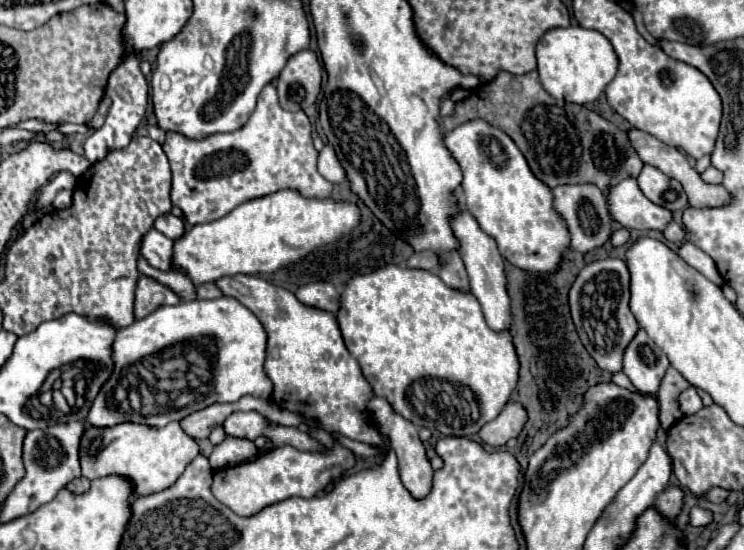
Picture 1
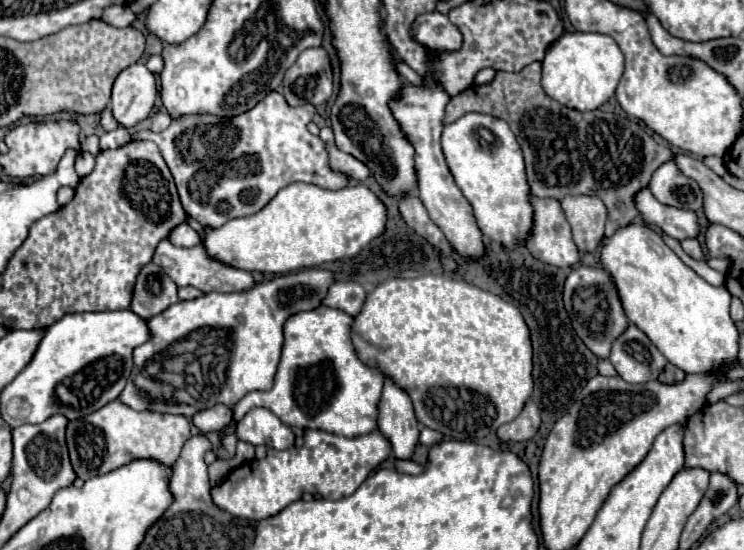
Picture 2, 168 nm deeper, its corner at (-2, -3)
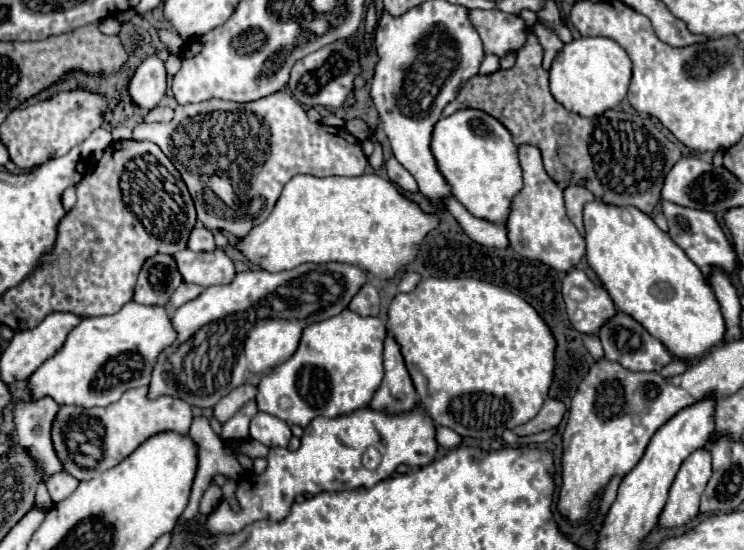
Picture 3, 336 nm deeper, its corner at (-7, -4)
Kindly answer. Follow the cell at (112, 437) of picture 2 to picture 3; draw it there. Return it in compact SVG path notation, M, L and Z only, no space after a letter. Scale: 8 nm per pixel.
M149 386L127 390L115 404L107 408L79 408L65 404L59 406L55 424L51 426L51 440L63 470L77 480L91 480L119 464L139 444L157 432L175 430L179 434L187 434L193 420L191 406L185 400L173 396L159 396L151 400L147 398L147 392Z

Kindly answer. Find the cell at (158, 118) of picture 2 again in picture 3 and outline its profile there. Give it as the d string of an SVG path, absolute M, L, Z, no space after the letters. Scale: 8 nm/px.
M157 106L145 116L143 122L169 122L171 116L173 116L173 110L169 106Z

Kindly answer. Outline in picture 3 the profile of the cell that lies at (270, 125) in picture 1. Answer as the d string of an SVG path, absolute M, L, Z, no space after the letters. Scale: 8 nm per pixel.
M287 92L235 104L227 100L205 100L199 104L183 104L175 108L175 118L167 124L137 124L133 140L151 140L181 172L197 206L197 218L209 230L225 230L235 238L247 236L253 226L267 220L283 186L297 174L311 176L359 176L367 168L367 156L359 140L345 128L331 128L311 122L303 106Z

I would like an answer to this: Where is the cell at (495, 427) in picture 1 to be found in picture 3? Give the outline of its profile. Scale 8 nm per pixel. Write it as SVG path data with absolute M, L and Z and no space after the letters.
M547 398L543 408L539 410L539 414L533 420L529 420L527 424L517 426L513 432L517 436L529 436L529 434L537 434L537 432L543 432L543 430L551 430L551 428L559 426L563 416L565 416L565 404L561 400Z

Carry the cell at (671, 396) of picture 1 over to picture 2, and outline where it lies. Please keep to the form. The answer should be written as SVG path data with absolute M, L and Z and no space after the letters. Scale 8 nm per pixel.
M666 365L664 367L664 371L660 373L660 377L658 377L658 381L660 383L666 383L666 385L674 385L674 383L682 383L682 379L686 377L686 373L682 371L682 369L678 369L676 365Z

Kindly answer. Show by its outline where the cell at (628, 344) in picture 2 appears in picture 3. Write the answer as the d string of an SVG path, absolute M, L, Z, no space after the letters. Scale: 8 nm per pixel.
M617 310L615 316L611 316L599 328L597 334L599 334L599 340L603 344L605 358L613 360L613 362L619 362L627 370L633 370L633 372L659 372L663 366L667 366L671 362L669 350L657 338L653 338L637 320L633 320L625 312Z

